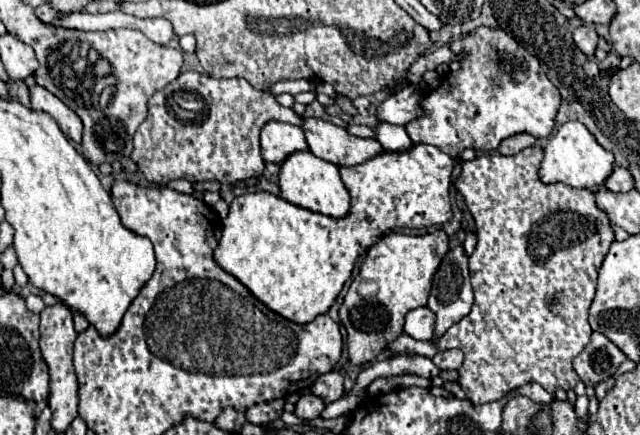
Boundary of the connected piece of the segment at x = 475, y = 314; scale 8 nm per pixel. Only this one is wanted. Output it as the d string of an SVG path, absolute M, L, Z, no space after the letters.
M528 147L528 151L520 151L520 155L512 155L512 157L504 157L500 153L488 153L488 155L480 155L472 161L462 163L462 173L454 181L454 187L464 195L466 205L468 205L474 221L476 221L476 235L478 235L476 249L470 257L470 275L472 275L472 289L474 289L472 311L444 333L444 337L438 341L438 347L432 345L432 341L416 341L404 333L398 339L394 339L392 343L388 343L388 349L392 351L392 355L422 355L428 359L432 359L436 355L436 351L460 349L464 353L464 363L458 369L458 373L460 373L458 385L474 405L498 401L498 399L506 397L510 391L514 391L516 387L522 387L526 383L540 383L548 393L554 393L556 389L564 389L564 391L574 389L578 383L578 375L572 369L572 361L588 345L590 335L592 335L592 329L588 325L588 309L590 309L590 303L592 303L594 293L596 293L598 269L600 269L600 265L608 253L608 247L614 243L614 229L610 225L608 213L596 205L592 191L574 189L574 187L568 187L564 183L552 183L552 185L540 183L540 179L536 175L538 165L540 165L540 151L542 151L540 147Z

